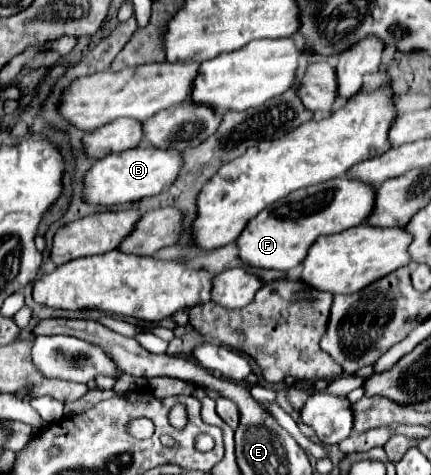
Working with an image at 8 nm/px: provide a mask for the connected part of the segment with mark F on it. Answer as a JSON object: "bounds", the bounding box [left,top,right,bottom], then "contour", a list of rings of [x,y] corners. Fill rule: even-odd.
{"bounds":[236,177,376,271],"contour":[[[346,177],[298,189],[260,211],[236,239],[240,259],[250,267],[288,271],[300,265],[310,245],[322,235],[334,235],[364,223],[374,209],[376,187]]]}

